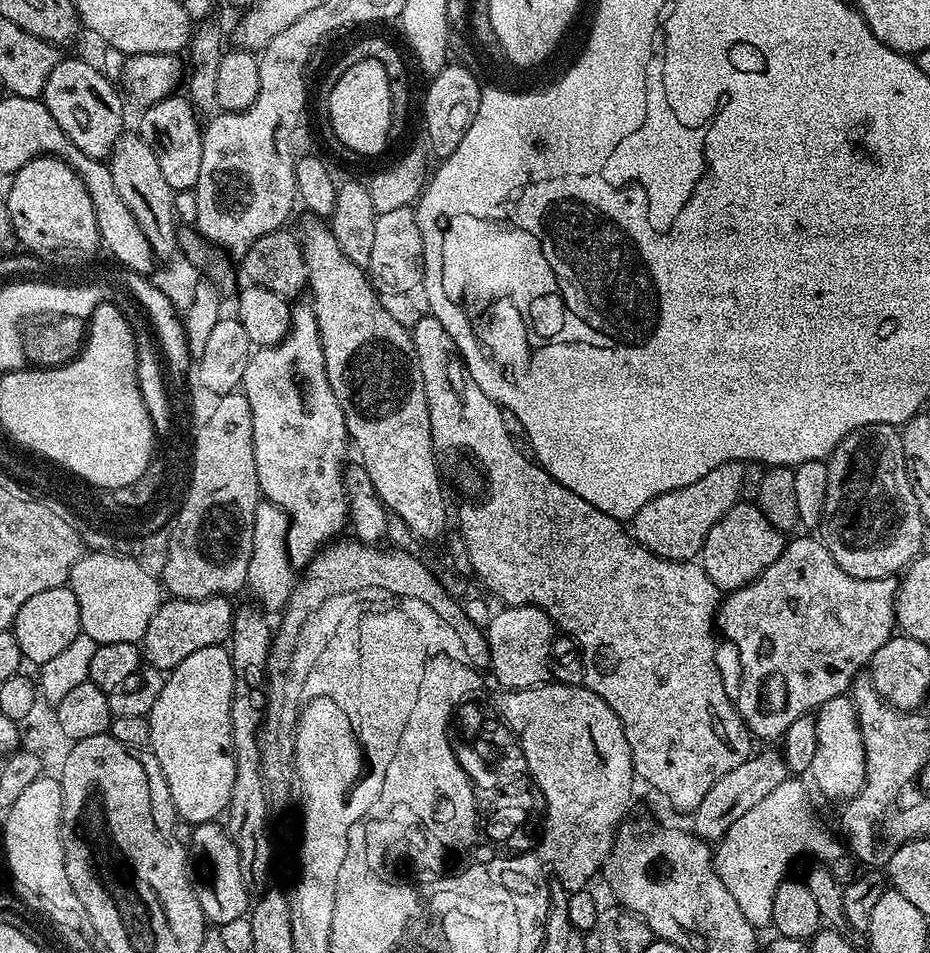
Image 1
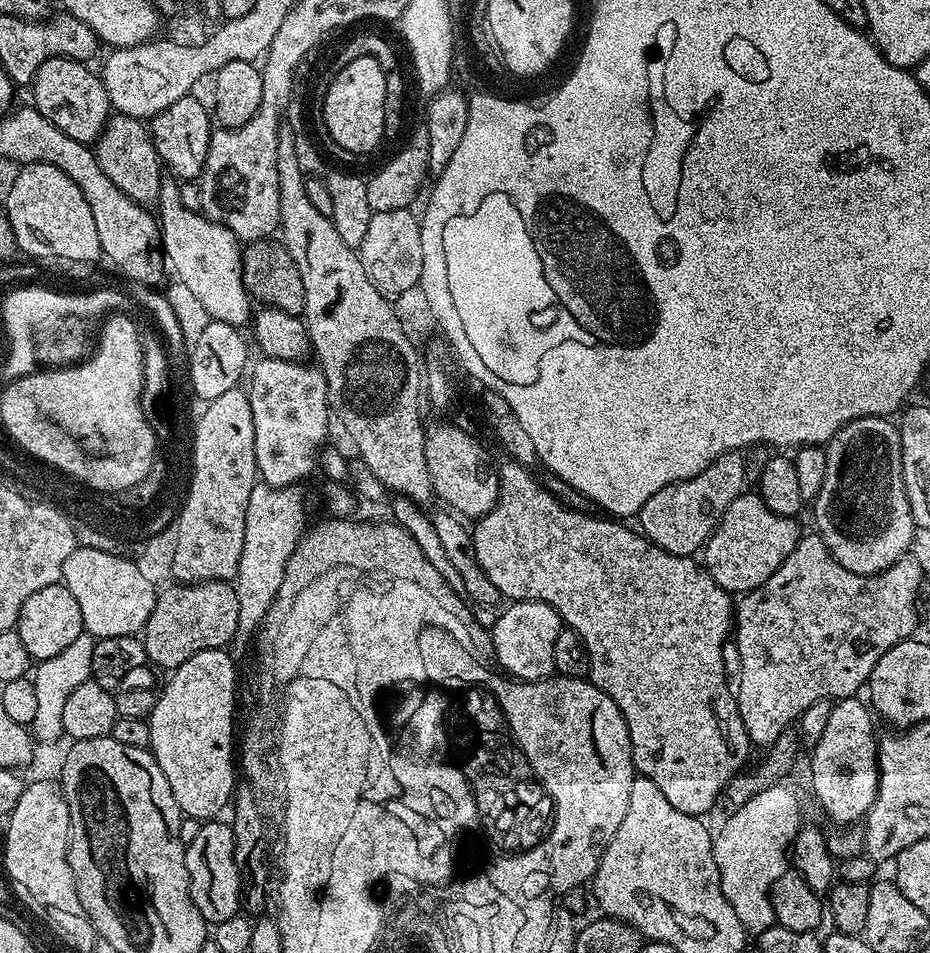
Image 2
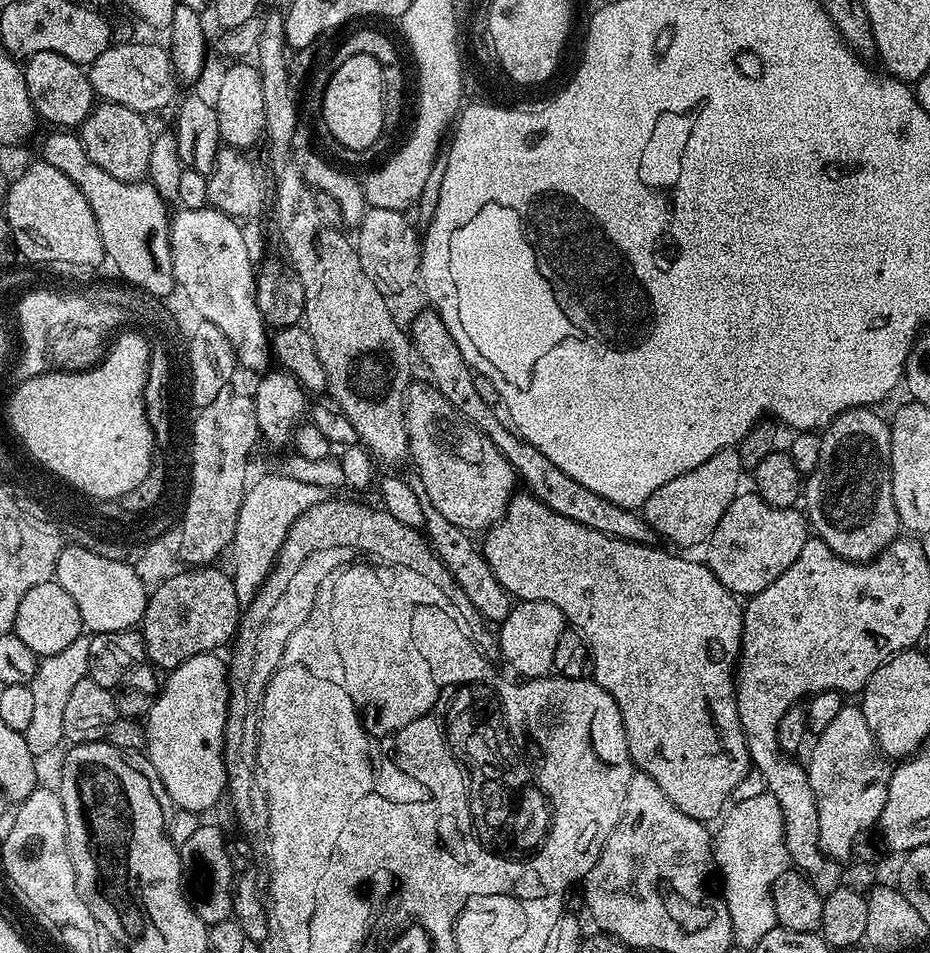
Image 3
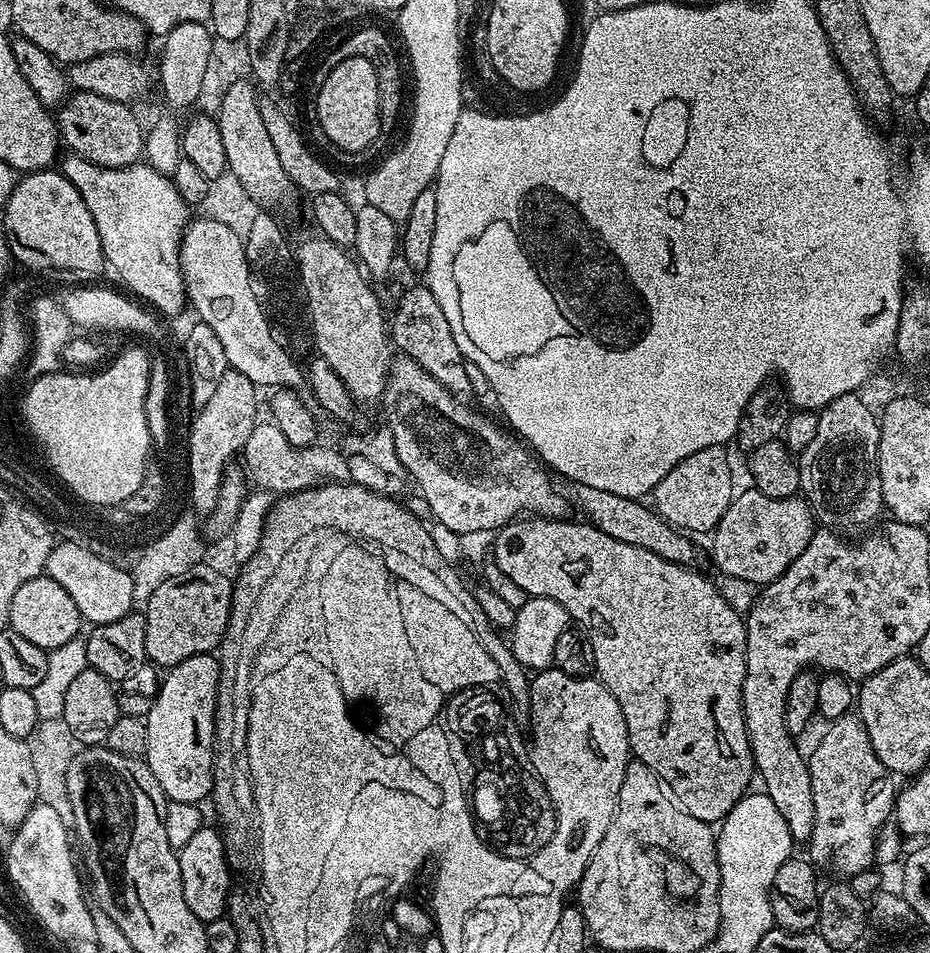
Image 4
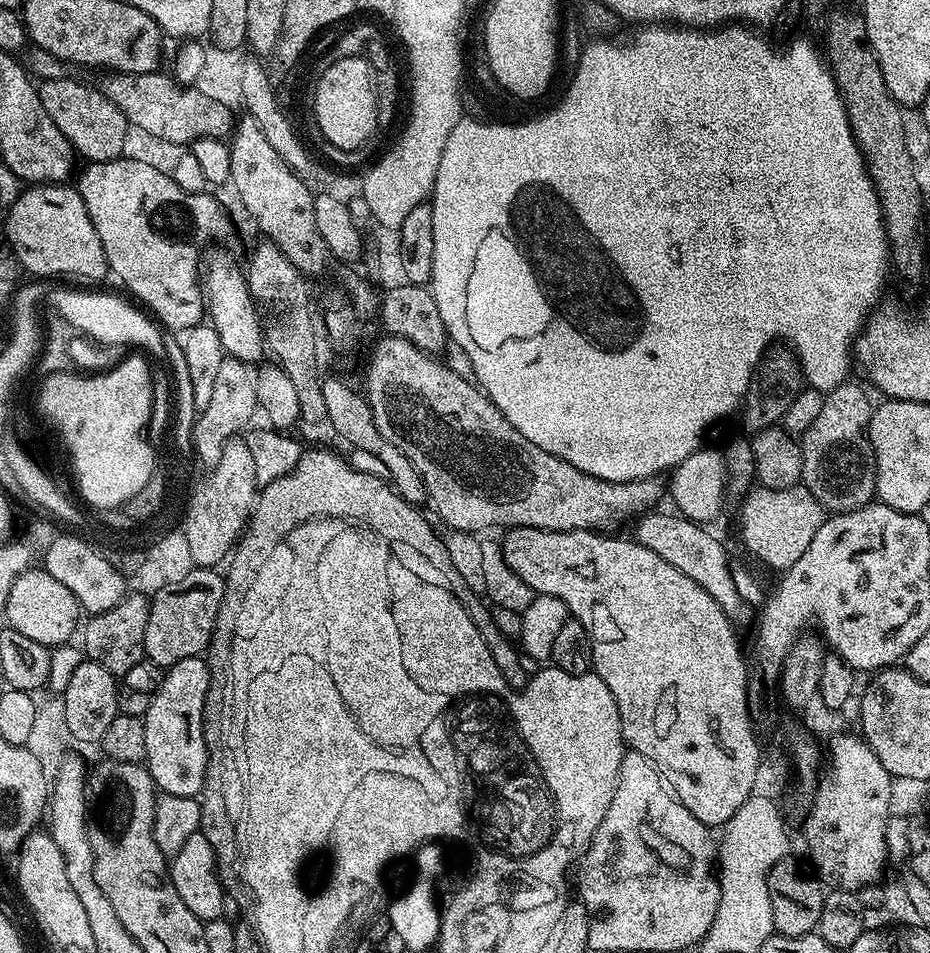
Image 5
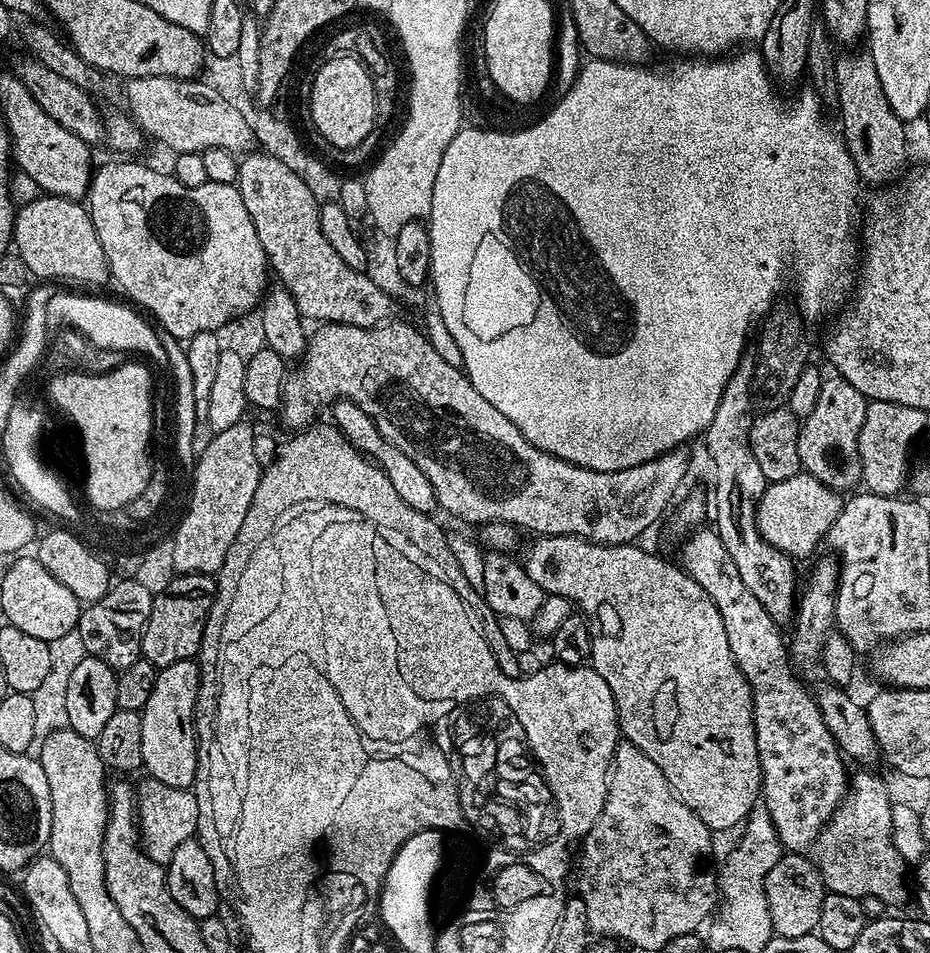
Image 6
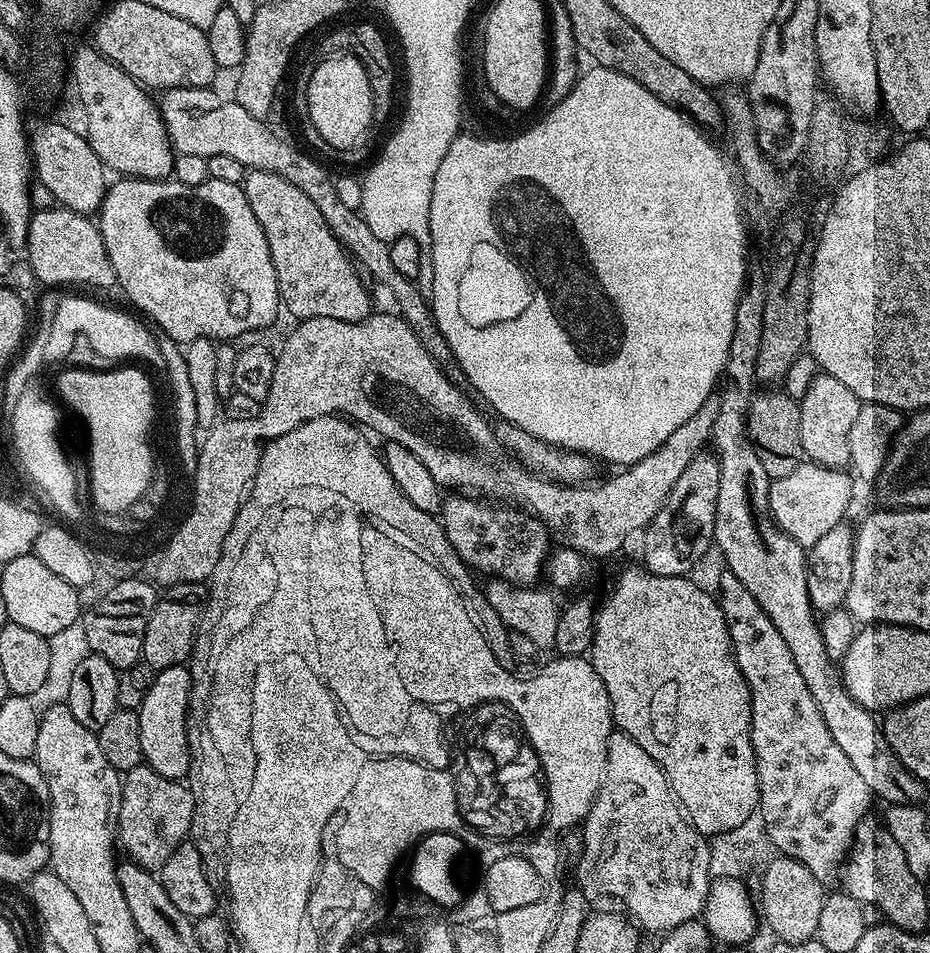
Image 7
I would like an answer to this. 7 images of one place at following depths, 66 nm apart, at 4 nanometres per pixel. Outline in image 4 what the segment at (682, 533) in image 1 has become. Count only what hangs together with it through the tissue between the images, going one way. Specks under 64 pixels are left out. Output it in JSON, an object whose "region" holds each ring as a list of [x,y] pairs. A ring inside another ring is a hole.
{"region":[[[710,446],[678,462],[678,466],[674,466],[674,470],[670,470],[670,474],[666,474],[666,478],[662,478],[662,482],[658,482],[658,486],[650,494],[656,513],[681,532],[711,533],[722,514],[726,514],[734,495],[732,460],[728,457],[728,450],[724,446]]]}

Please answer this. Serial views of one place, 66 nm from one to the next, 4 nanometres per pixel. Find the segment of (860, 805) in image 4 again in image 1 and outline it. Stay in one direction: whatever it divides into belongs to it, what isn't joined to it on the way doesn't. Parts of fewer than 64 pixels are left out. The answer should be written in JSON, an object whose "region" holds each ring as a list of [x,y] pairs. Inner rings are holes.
{"region":[[[849,695],[832,698],[815,713],[817,753],[809,769],[819,790],[828,798],[844,802],[861,791],[865,782],[865,746],[858,726],[857,710]]]}

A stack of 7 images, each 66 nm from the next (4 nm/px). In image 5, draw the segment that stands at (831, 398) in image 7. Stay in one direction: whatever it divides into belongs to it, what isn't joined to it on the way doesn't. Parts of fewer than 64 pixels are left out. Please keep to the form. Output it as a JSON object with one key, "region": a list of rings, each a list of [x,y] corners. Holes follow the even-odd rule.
{"region":[[[845,382],[840,384],[837,388],[832,389],[831,392],[827,393],[822,402],[822,410],[818,413],[818,419],[815,420],[812,425],[810,425],[810,430],[806,430],[806,434],[799,441],[800,453],[802,454],[802,474],[800,479],[802,481],[803,487],[808,489],[809,494],[816,501],[822,505],[825,513],[835,514],[838,512],[853,512],[858,510],[863,506],[863,504],[873,503],[874,497],[876,495],[876,459],[872,453],[872,443],[868,440],[868,423],[872,417],[872,410],[874,407],[873,401],[868,401],[868,396],[859,388],[858,385],[852,384],[853,382]]]}

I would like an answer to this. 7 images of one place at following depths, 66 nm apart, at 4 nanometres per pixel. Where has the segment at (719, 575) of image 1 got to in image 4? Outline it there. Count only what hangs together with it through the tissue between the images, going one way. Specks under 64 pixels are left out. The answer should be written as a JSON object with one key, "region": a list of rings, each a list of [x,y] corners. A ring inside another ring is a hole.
{"region":[[[752,486],[749,487],[749,492],[744,492],[741,496],[740,493],[733,495],[726,514],[722,514],[716,524],[710,536],[712,558],[726,575],[733,576],[736,580],[745,580],[748,584],[756,584],[755,586],[772,584],[788,569],[790,562],[794,562],[794,558],[798,558],[798,554],[802,554],[802,550],[810,546],[810,538],[817,531],[818,521],[807,500],[799,495],[790,498],[766,498],[766,494]]]}

